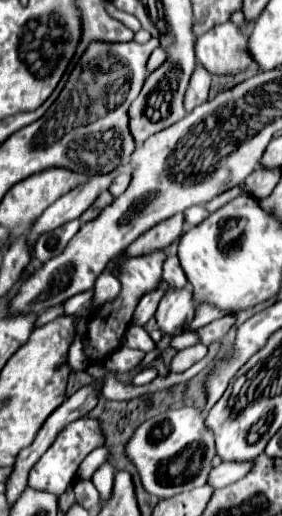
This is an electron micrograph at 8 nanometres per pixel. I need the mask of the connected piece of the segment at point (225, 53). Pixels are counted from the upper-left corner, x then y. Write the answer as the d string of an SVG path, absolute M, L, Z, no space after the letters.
M232 22L214 26L196 40L196 62L212 76L236 76L256 64L248 54L248 36Z

